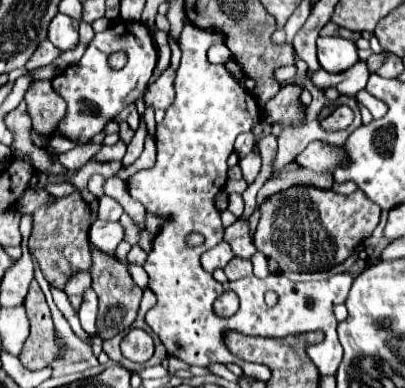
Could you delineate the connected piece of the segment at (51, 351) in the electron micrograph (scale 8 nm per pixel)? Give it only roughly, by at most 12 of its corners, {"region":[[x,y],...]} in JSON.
{"region":[[36,281],[24,307],[30,335],[20,353],[26,369],[58,355],[50,309]]}

